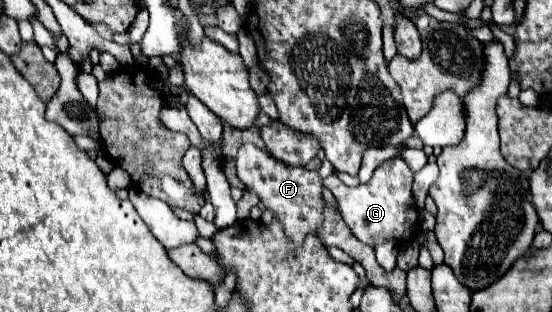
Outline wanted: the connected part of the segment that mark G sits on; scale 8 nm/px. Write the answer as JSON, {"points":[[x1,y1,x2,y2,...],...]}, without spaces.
{"points":[[396,157,396,159,384,161,372,173,372,179,366,185,346,187,336,175,326,177,324,185,336,197,342,219,346,221,354,237,360,239,362,243,374,247,386,239,398,239,400,243,406,243,412,239,418,225,418,209,412,197,412,171,402,159]]}

